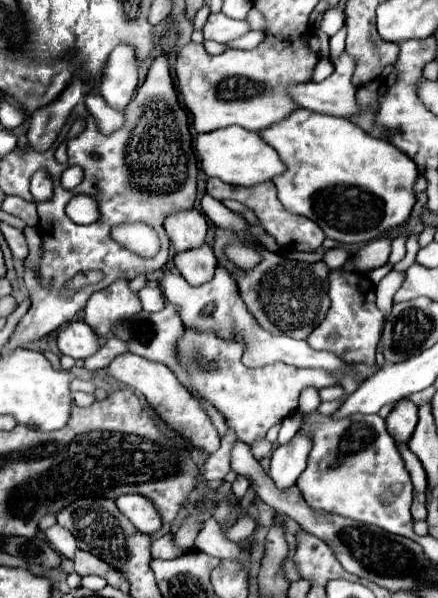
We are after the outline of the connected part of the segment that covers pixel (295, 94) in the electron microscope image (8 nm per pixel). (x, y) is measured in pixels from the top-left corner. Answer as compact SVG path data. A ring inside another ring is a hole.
M342 55L334 61L334 73L320 83L290 83L290 99L304 109L334 115L334 117L352 117L358 113L356 87L352 87L352 59Z

